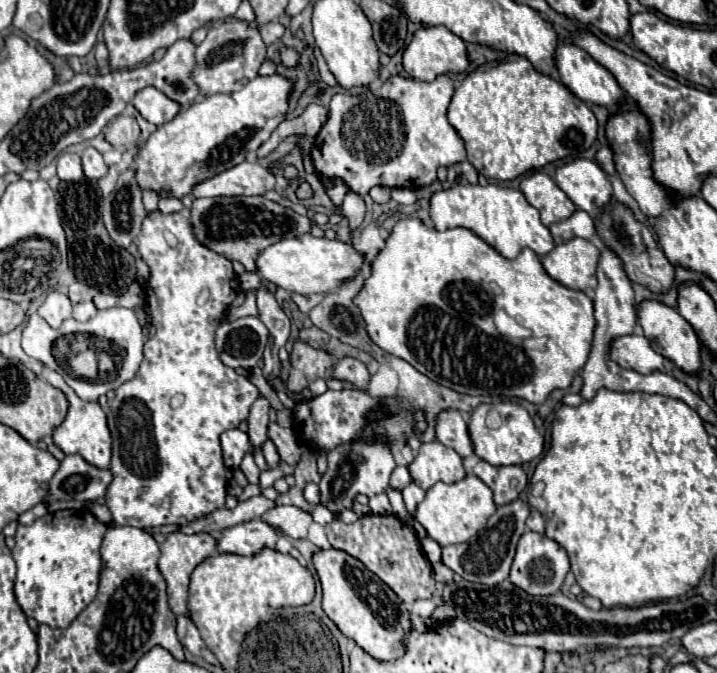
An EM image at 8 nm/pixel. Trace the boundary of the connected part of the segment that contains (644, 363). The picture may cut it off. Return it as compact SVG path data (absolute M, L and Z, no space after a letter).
M635 333L613 339L609 345L609 357L617 365L625 369L633 369L643 375L653 371L663 371L663 363L665 363L665 357L655 353L643 335L635 335Z

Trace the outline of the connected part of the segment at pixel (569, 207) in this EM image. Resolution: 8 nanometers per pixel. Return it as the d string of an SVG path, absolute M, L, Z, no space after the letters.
M533 173L521 181L521 191L527 201L541 213L543 225L553 225L569 219L575 211L573 201L559 189L559 185L545 173Z

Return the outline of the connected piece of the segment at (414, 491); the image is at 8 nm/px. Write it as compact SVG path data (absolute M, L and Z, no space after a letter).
M411 483L411 485L407 485L403 491L403 499L405 499L405 505L407 505L407 509L413 513L415 509L417 509L417 505L425 499L425 491L419 487L419 485L415 485L415 483Z

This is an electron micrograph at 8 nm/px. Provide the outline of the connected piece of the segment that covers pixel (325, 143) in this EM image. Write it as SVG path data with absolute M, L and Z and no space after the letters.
M447 75L437 77L431 83L405 79L405 77L391 77L389 81L375 85L359 95L333 95L329 103L329 117L327 123L315 137L311 159L315 171L323 179L341 179L347 187L357 195L367 195L371 187L403 187L403 189L419 189L437 181L439 167L451 167L455 163L467 161L465 147L457 137L455 129L447 121L447 109L453 97L453 81Z

